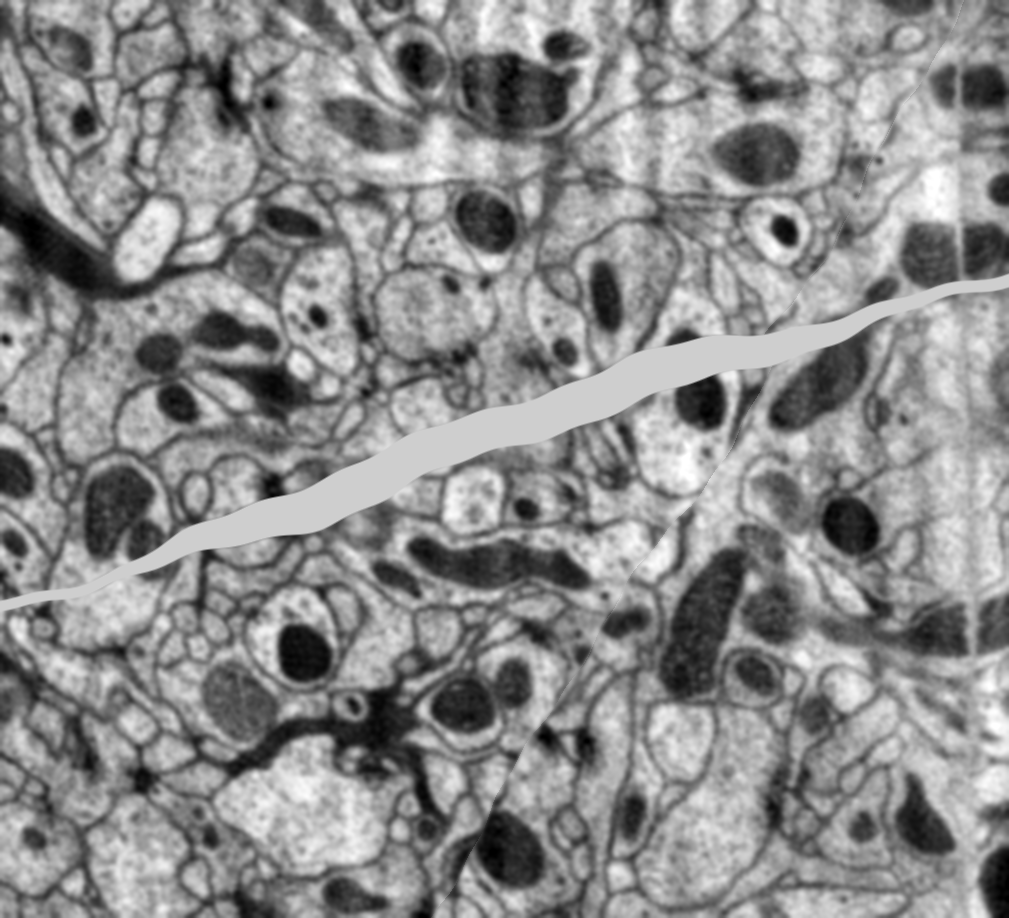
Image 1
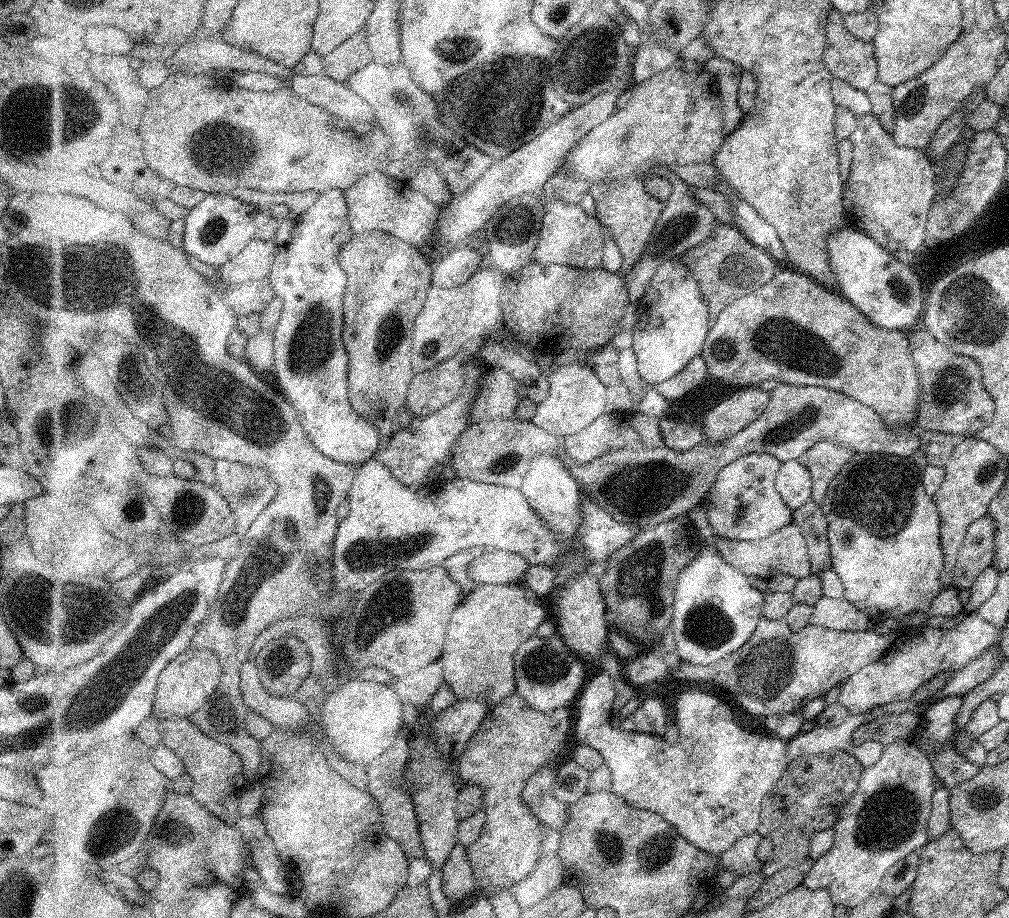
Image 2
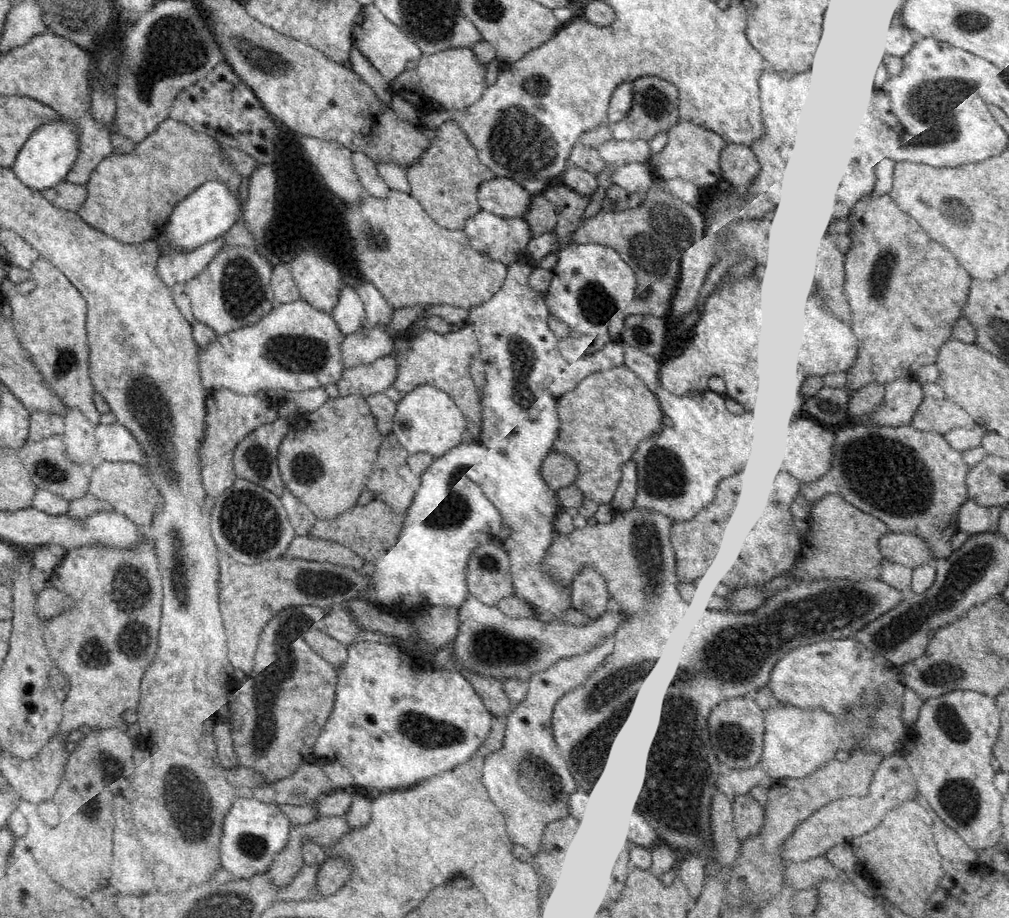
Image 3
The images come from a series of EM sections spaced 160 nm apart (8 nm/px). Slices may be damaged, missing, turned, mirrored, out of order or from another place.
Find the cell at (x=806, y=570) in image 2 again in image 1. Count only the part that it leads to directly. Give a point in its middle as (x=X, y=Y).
(x=237, y=583)

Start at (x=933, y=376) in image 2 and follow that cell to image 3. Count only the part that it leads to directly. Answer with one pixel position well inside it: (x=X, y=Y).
(x=386, y=47)

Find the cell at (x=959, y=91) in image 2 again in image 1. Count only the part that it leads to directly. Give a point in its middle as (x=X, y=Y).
(x=69, y=117)

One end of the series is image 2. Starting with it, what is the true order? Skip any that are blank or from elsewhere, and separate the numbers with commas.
2, 1, 3

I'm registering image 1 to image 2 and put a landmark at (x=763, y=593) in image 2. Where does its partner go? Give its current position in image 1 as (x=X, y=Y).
(x=239, y=625)

